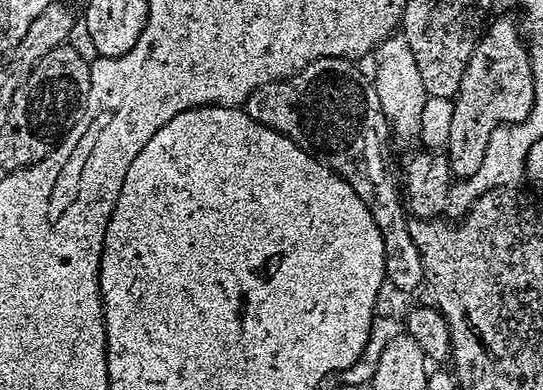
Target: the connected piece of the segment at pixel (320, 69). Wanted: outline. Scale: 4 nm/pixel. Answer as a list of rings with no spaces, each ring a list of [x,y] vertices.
[[[341,56],[320,58],[304,70],[292,74],[283,80],[273,80],[262,84],[252,94],[248,94],[244,111],[256,122],[276,130],[280,134],[290,137],[303,150],[314,156],[321,164],[331,168],[341,176],[352,190],[368,206],[376,226],[380,230],[380,238],[384,238],[384,270],[386,271],[385,283],[402,292],[414,292],[418,287],[423,287],[426,271],[420,262],[420,250],[416,250],[416,242],[412,242],[412,234],[408,234],[410,220],[404,207],[404,196],[400,191],[400,184],[390,177],[390,168],[382,157],[382,135],[387,135],[388,125],[386,116],[382,113],[380,98],[376,94],[373,83],[362,77],[362,72],[357,68],[357,63]]]

